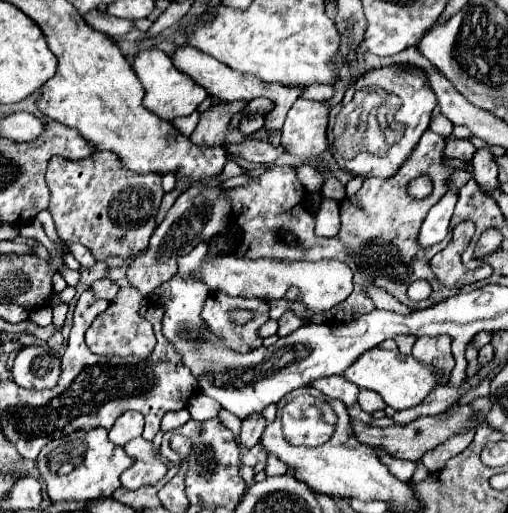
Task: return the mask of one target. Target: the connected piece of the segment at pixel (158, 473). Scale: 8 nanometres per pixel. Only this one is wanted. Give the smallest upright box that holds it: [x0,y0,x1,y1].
[120,437,168,489]

